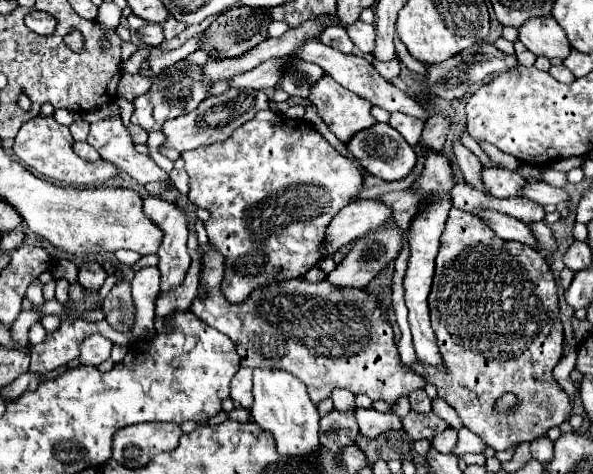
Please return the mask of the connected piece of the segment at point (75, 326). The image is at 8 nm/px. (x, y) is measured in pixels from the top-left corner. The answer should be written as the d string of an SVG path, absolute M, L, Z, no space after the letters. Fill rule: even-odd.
M64 319L60 329L46 337L44 343L30 347L30 371L44 375L48 371L54 371L62 365L68 365L72 359L78 359L78 345L84 339L84 333L98 331L106 335L114 345L130 345L134 341L134 335L118 333L114 331L106 321L100 323L86 323L82 319Z

